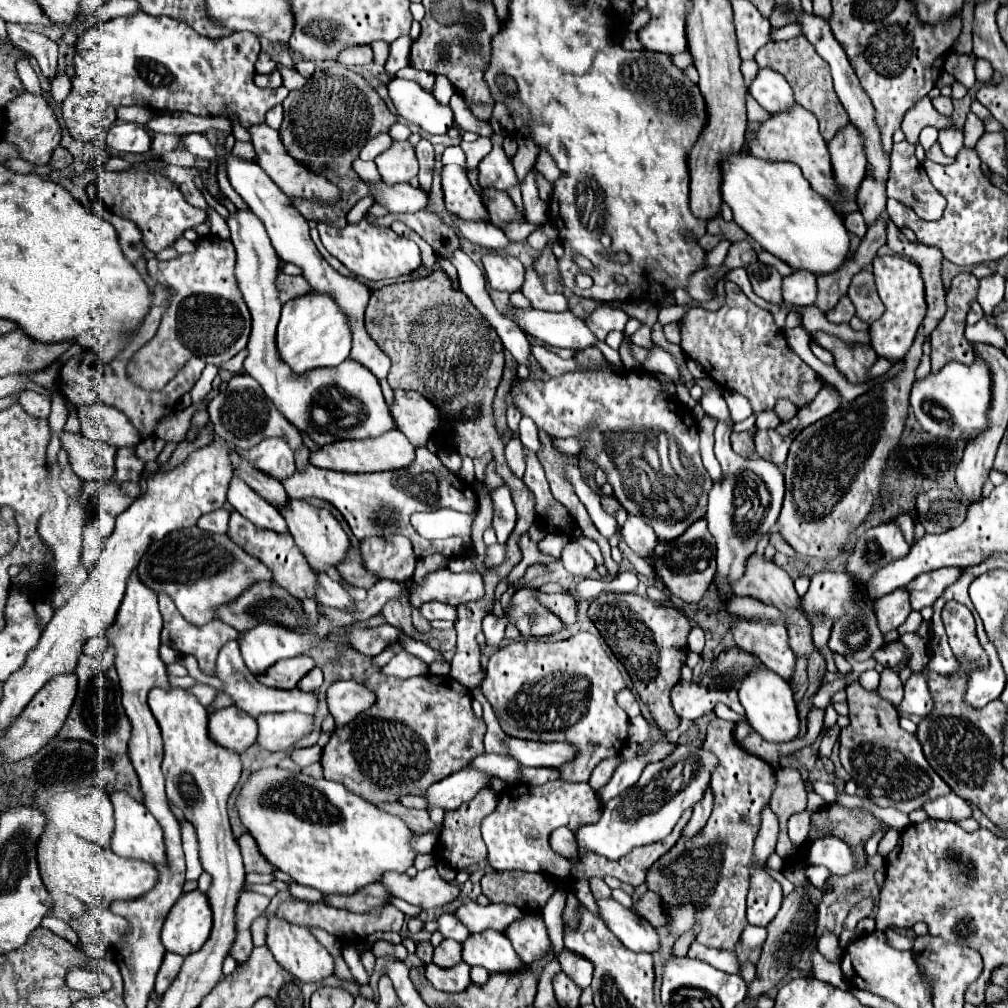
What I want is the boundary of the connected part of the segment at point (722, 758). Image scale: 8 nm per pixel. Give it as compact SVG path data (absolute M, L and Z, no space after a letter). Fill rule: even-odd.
M712 718L704 748L718 758L718 766L710 776L710 786L714 790L712 816L696 836L682 836L676 846L648 868L646 886L660 894L668 928L676 936L690 932L694 924L698 924L700 932L696 934L696 942L708 948L734 950L748 924L748 868L752 862L754 838L760 830L760 812L770 802L776 778L768 762L748 754L736 744L732 722Z

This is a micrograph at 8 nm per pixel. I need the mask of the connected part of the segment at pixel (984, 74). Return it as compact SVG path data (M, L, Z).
M976 60L976 78L980 82L988 82L992 78L992 74L994 74L994 70L986 60Z

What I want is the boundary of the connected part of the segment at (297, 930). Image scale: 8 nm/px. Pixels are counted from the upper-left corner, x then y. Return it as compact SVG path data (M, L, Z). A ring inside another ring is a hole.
M268 916L266 926L266 946L274 954L274 958L296 978L302 982L316 982L324 980L334 972L334 960L328 954L328 950L316 940L316 936L310 932L308 926L300 926L288 920L282 920L278 916Z

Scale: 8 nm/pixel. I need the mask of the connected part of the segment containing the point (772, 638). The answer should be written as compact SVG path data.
M738 618L732 626L736 646L748 654L758 656L764 666L776 670L786 682L796 676L796 656L788 644L788 632L772 622L744 622Z

